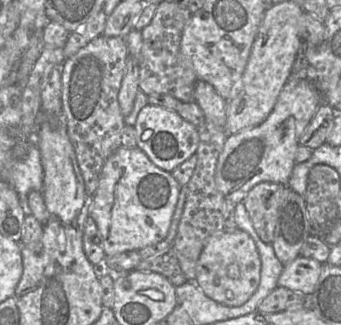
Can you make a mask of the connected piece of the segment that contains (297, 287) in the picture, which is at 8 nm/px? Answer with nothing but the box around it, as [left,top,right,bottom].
[278,255,322,296]

